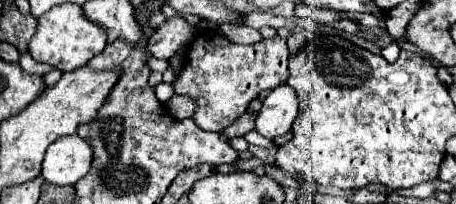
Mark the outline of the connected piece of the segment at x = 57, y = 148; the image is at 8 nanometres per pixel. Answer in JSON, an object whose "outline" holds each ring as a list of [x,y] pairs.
{"outline":[[[77,134],[55,140],[43,158],[43,178],[57,186],[81,180],[91,166],[91,144]]]}

